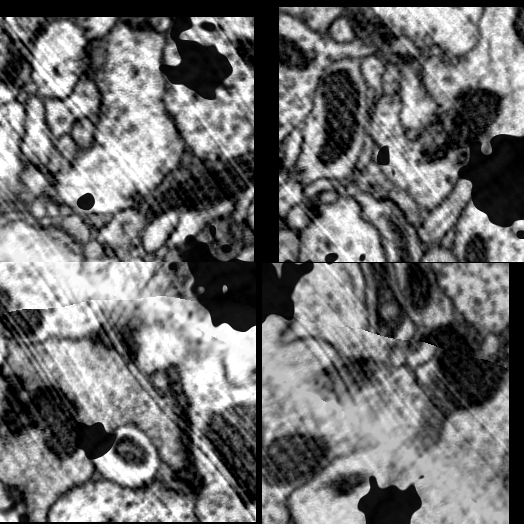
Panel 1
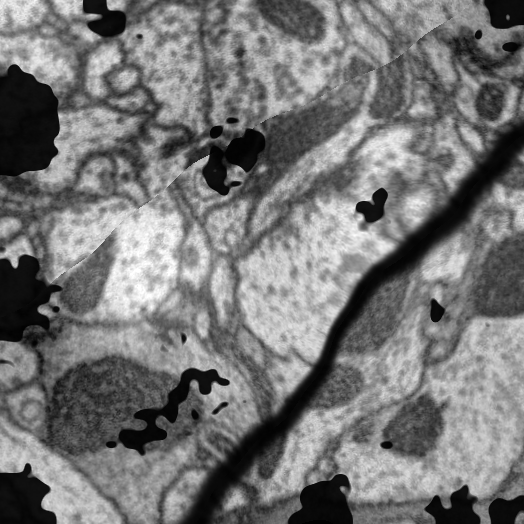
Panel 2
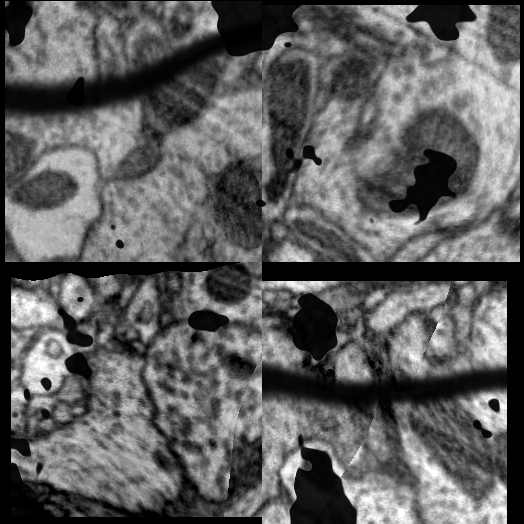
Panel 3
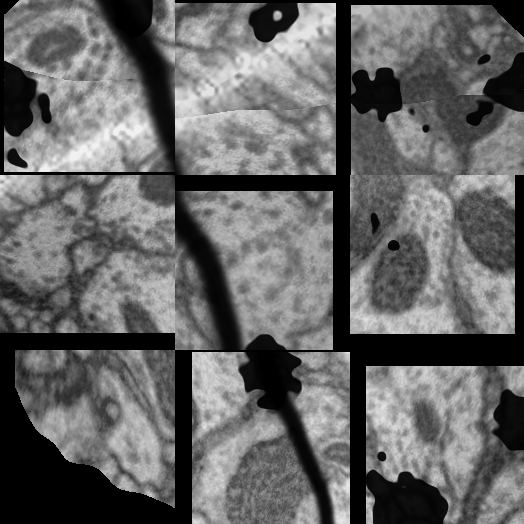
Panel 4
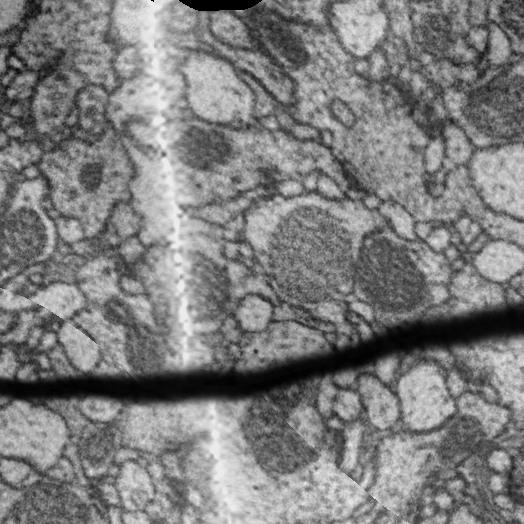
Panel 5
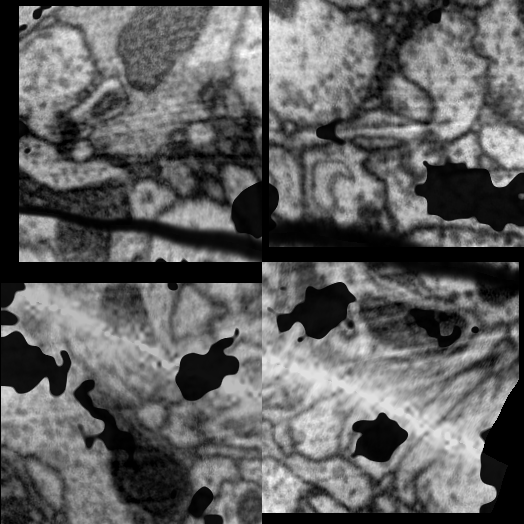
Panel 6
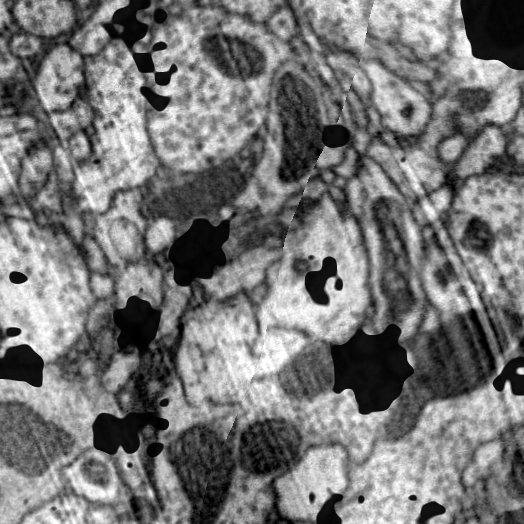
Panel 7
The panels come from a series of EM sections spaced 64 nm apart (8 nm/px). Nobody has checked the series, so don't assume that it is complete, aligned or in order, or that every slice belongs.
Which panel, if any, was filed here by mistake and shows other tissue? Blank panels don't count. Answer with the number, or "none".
5

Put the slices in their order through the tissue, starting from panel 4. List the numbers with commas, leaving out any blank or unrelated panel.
4, 2, 6, 7, 1, 3

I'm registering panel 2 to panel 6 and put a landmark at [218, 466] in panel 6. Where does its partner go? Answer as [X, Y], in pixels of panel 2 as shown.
[483, 213]

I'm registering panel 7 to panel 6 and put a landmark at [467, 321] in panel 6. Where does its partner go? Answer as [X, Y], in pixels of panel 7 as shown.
[282, 80]

